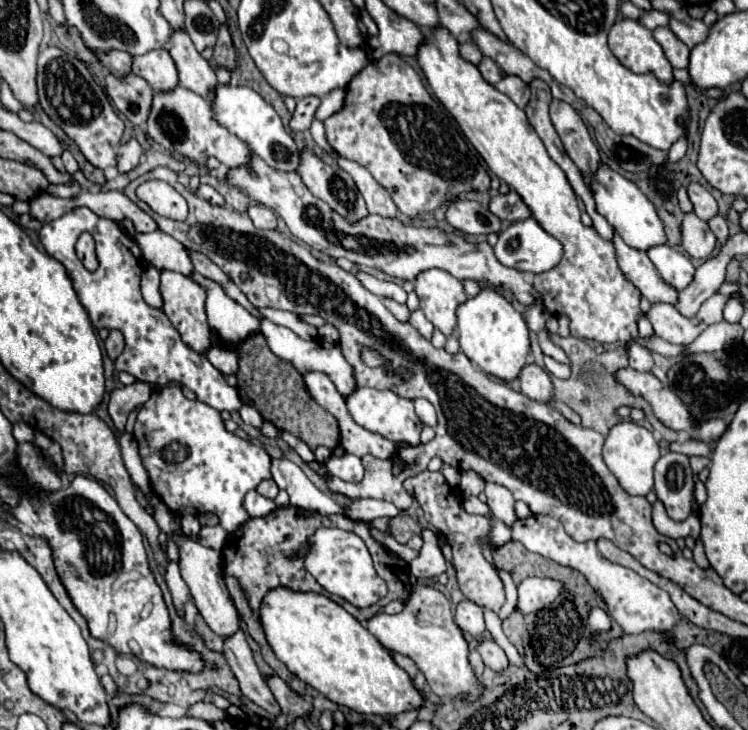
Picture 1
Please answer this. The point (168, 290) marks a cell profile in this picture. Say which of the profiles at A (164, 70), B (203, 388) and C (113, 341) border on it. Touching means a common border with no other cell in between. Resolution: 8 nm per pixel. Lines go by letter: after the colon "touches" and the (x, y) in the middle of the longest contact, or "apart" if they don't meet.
A: apart
B: touches (179, 333)
C: apart

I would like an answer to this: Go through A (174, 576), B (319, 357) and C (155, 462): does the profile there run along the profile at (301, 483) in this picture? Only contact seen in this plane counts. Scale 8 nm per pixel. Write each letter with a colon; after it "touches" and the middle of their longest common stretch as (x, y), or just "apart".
A: apart
B: apart
C: touches (270, 468)

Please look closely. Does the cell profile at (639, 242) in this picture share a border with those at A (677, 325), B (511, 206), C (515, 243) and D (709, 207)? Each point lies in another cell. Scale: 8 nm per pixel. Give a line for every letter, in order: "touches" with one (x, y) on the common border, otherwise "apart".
A: apart
B: apart
C: apart
D: apart

